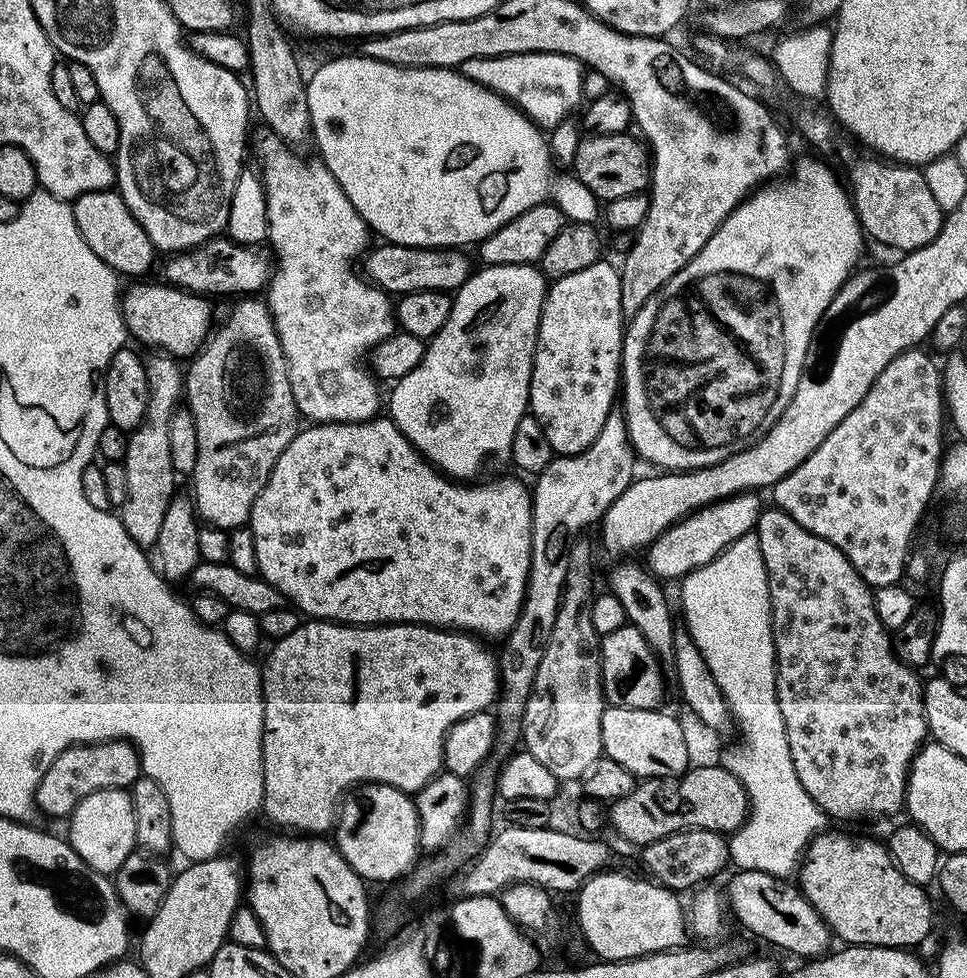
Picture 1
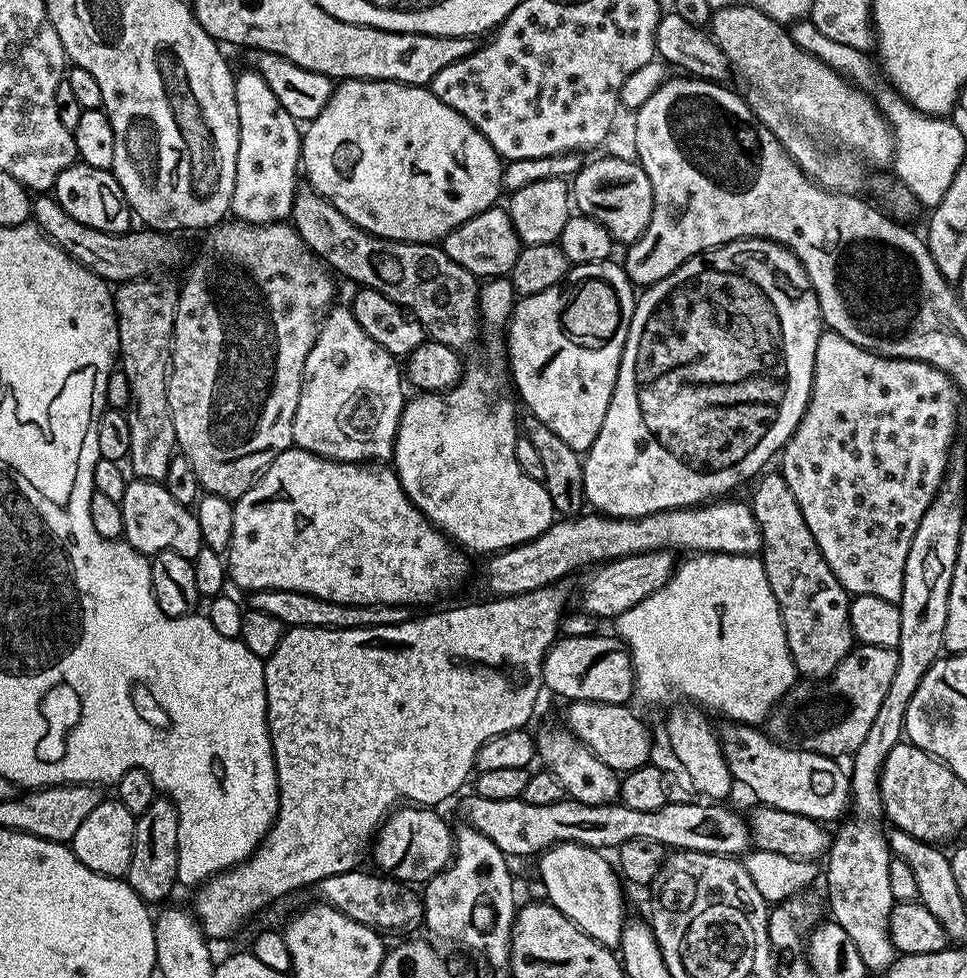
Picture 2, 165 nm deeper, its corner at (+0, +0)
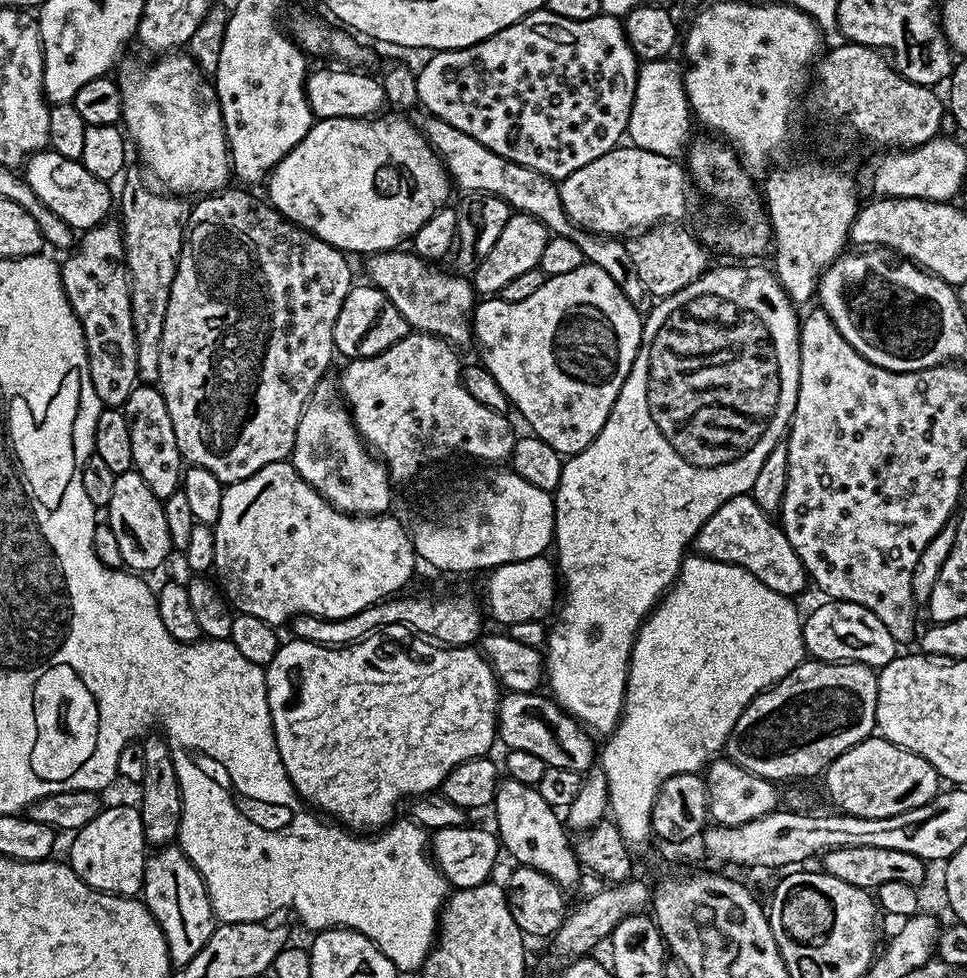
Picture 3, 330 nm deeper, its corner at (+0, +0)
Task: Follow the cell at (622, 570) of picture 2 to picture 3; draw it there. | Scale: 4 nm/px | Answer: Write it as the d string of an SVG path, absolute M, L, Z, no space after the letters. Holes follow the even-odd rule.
M547 555L526 558L522 562L503 564L491 569L486 579L488 581L484 584L482 600L486 605L487 615L491 619L493 616L500 624L511 626L531 620L547 621L557 611L558 568Z

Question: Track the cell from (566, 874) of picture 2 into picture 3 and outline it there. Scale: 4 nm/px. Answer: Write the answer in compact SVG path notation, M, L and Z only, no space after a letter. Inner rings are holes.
M511 778L501 779L494 801L495 808L494 828L498 839L507 855L509 852L516 859L517 865L541 871L564 890L569 890L579 882L582 875L580 860L576 857L575 847L570 840L568 844L569 833L566 831L565 821L557 809L546 803L536 786L524 785Z

